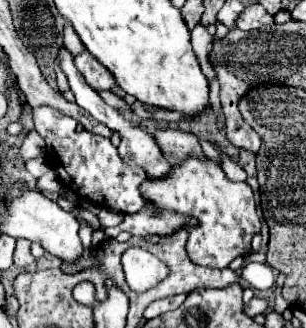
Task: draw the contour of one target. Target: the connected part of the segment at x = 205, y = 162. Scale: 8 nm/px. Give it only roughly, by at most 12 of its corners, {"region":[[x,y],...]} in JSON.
{"region":[[188,155],[140,193],[198,219],[186,253],[228,267],[260,231],[250,185]]}

